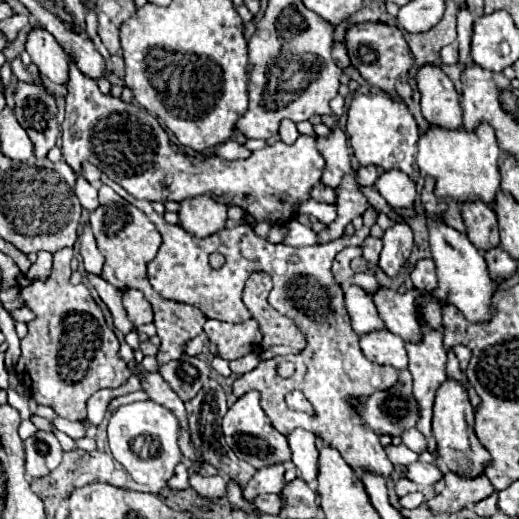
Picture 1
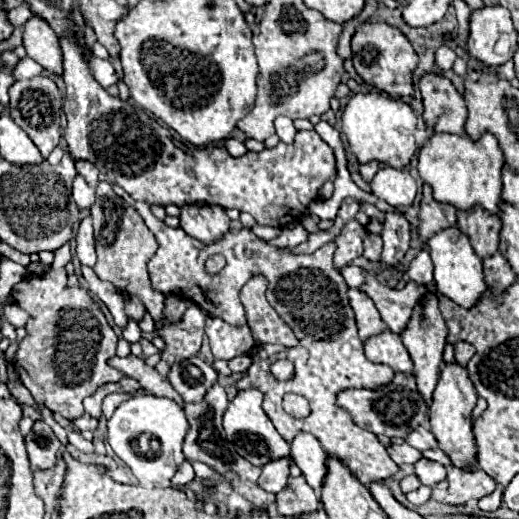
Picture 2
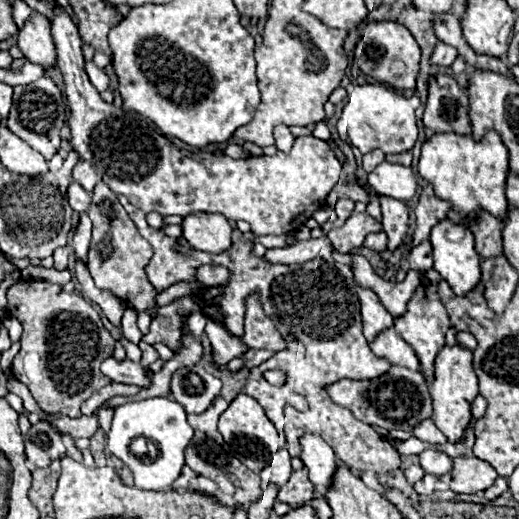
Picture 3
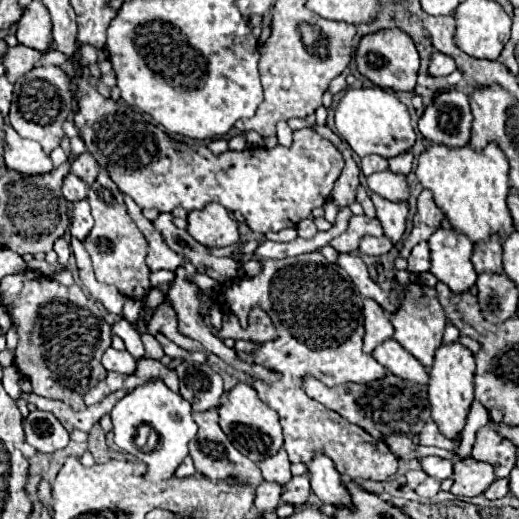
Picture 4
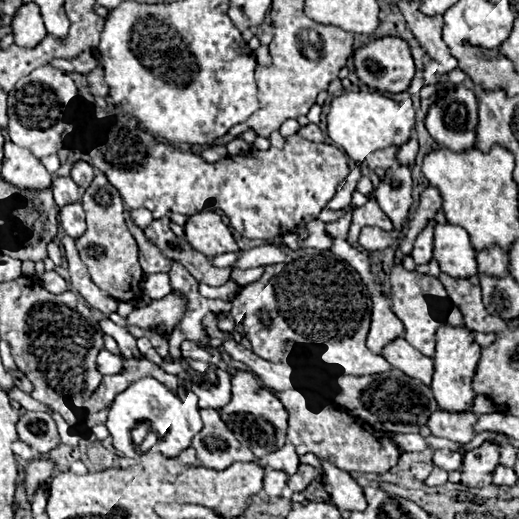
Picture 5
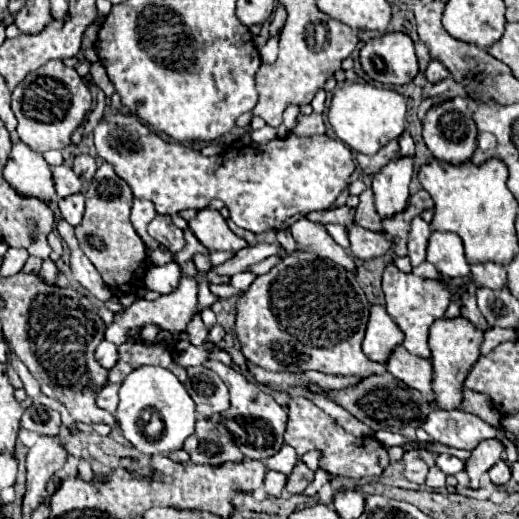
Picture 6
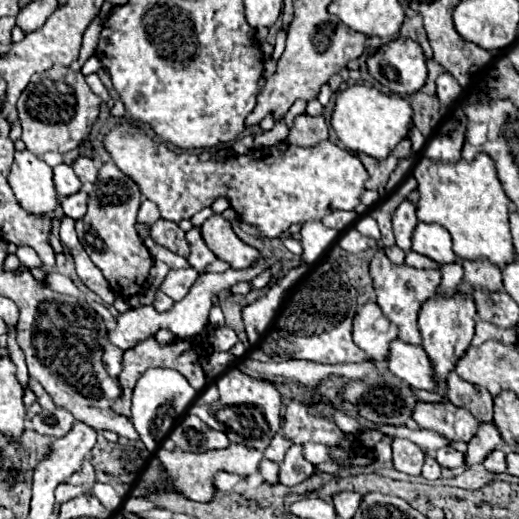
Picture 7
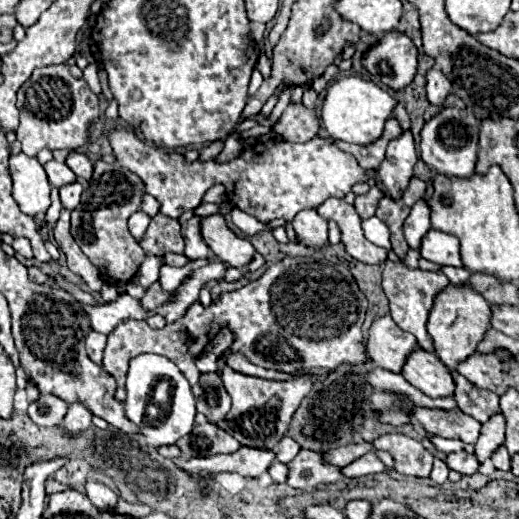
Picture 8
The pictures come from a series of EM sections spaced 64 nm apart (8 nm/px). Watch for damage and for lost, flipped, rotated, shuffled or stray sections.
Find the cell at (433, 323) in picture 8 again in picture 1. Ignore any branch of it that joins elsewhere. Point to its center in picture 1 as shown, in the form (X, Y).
(453, 427)

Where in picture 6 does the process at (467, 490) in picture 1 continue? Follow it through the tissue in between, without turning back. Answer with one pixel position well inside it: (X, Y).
(488, 453)

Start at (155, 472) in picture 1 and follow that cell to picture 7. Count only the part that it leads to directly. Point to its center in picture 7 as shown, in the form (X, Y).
(161, 390)

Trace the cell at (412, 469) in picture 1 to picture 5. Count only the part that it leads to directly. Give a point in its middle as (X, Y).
(450, 460)

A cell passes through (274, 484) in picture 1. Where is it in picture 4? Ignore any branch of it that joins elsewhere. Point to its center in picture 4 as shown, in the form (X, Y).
(277, 469)

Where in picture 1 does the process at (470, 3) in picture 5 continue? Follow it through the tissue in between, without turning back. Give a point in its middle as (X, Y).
(497, 43)

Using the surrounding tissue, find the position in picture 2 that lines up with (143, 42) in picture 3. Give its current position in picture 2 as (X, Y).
(144, 36)

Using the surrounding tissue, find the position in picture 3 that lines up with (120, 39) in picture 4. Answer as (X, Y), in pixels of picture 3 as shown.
(119, 45)

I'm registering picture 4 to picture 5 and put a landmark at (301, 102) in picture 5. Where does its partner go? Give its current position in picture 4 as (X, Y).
(306, 96)

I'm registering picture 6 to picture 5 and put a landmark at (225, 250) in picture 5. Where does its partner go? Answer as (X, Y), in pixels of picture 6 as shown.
(230, 244)

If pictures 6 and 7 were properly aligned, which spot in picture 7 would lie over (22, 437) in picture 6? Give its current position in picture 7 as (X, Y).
(30, 443)

